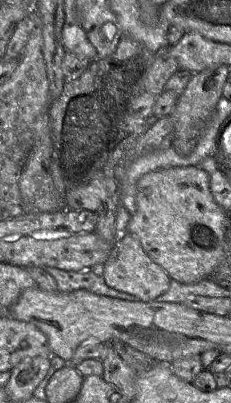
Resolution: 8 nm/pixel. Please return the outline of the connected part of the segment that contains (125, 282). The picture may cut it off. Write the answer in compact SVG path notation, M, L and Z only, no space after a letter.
M128 232L120 234L115 240L103 265L103 278L109 287L133 295L142 302L155 301L168 291L171 281L165 270L146 254L140 241Z

